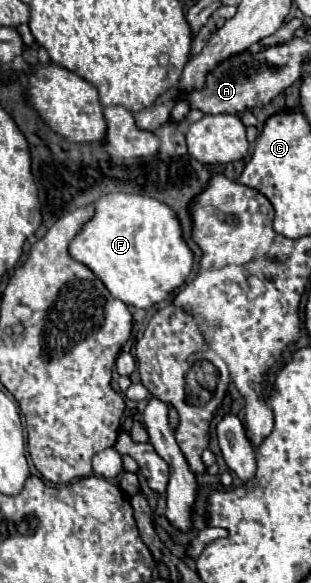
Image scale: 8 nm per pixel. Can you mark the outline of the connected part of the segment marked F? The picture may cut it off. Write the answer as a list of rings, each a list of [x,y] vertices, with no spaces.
[[[106,193],[94,203],[94,217],[82,225],[80,233],[72,239],[68,253],[72,259],[84,263],[116,299],[126,305],[148,309],[164,301],[170,291],[186,281],[192,271],[192,252],[196,264],[202,256],[192,240],[191,217],[186,225],[188,233],[182,223],[181,226],[182,231],[174,211],[152,197]]]

